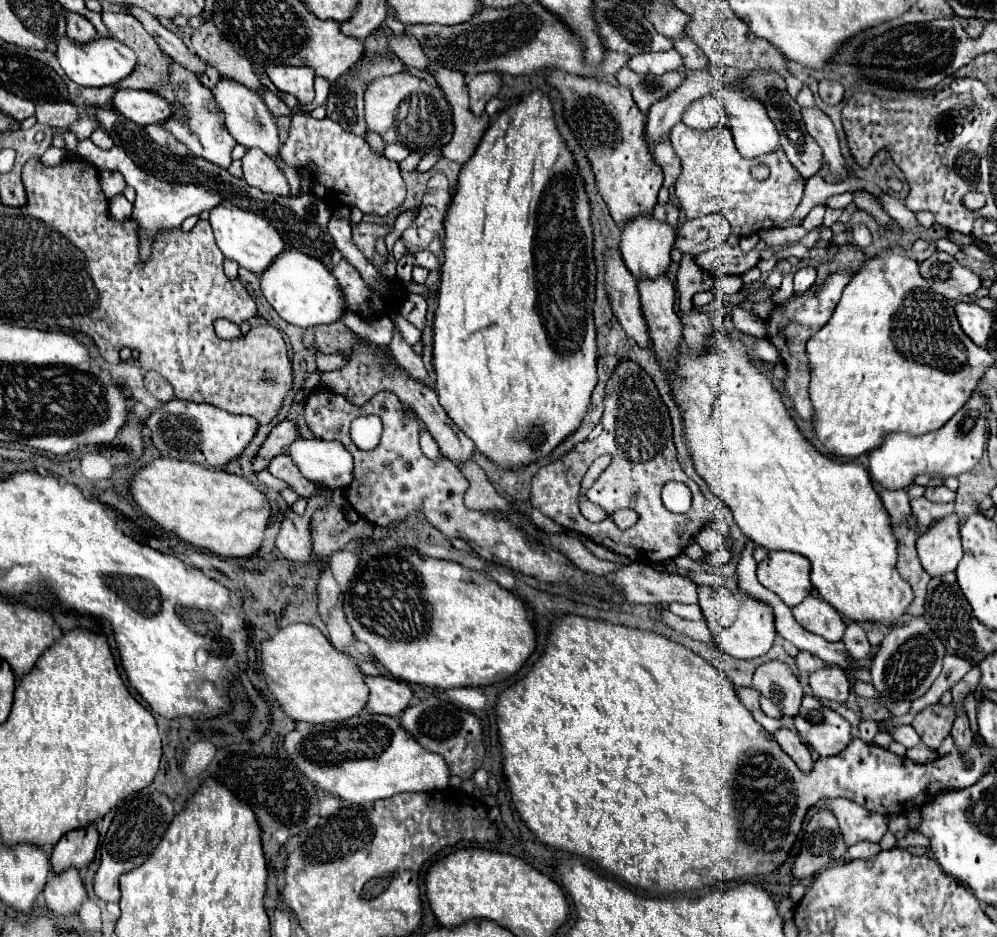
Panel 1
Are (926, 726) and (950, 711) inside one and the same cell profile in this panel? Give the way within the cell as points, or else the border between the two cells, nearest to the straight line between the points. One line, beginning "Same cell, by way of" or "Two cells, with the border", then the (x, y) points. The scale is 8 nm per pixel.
Same cell, by way of (940, 722)

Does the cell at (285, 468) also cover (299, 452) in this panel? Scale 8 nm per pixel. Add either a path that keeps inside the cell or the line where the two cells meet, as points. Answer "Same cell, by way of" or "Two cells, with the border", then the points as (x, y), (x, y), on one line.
Two cells, with the border (286, 453), (309, 481), (315, 482), (317, 485), (324, 485), (326, 488)

